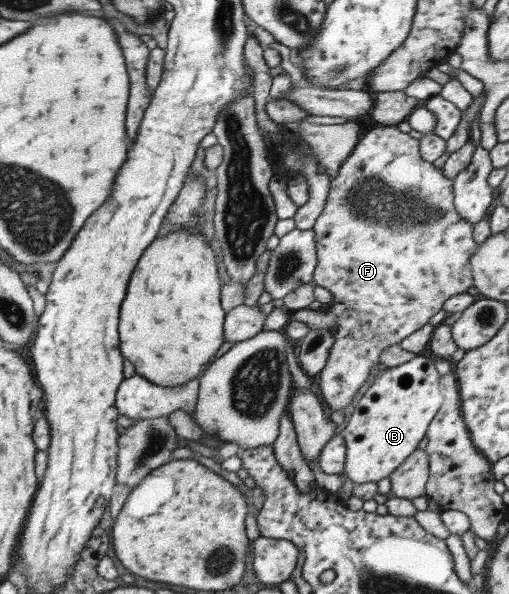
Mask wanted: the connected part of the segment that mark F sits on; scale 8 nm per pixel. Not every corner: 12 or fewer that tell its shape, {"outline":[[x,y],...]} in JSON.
{"outline":[[395,125],[313,223],[318,372],[343,411],[383,348],[473,277],[452,180]]}

